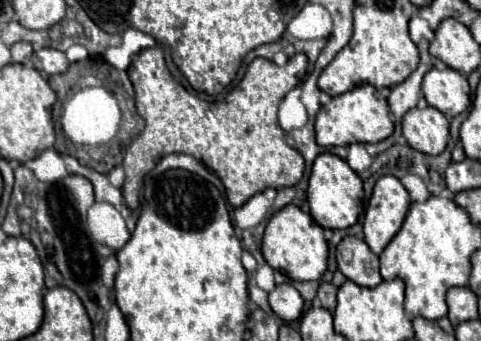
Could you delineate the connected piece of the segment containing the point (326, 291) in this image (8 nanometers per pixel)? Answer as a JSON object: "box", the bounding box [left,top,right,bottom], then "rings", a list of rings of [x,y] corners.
{"box":[317,283,337,311],"rings":[[[321,283],[319,293],[317,293],[317,299],[319,299],[321,307],[333,311],[335,305],[337,305],[337,299],[335,297],[337,297],[337,287],[333,283]]]}

